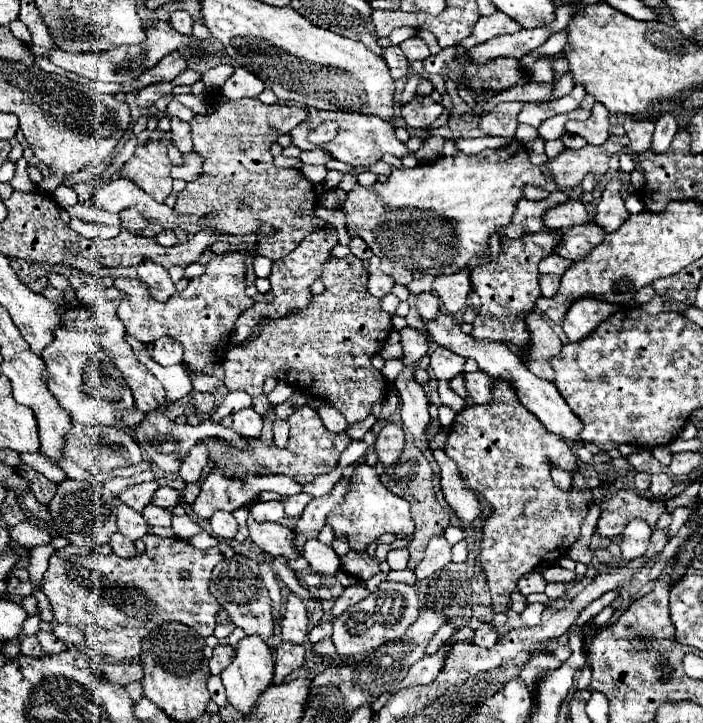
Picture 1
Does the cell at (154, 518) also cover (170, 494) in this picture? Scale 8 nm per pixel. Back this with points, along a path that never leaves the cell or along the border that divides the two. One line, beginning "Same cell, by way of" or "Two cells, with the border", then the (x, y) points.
Two cells, with the border (151, 503), (154, 504), (154, 506), (159, 506), (160, 508), (170, 509)

